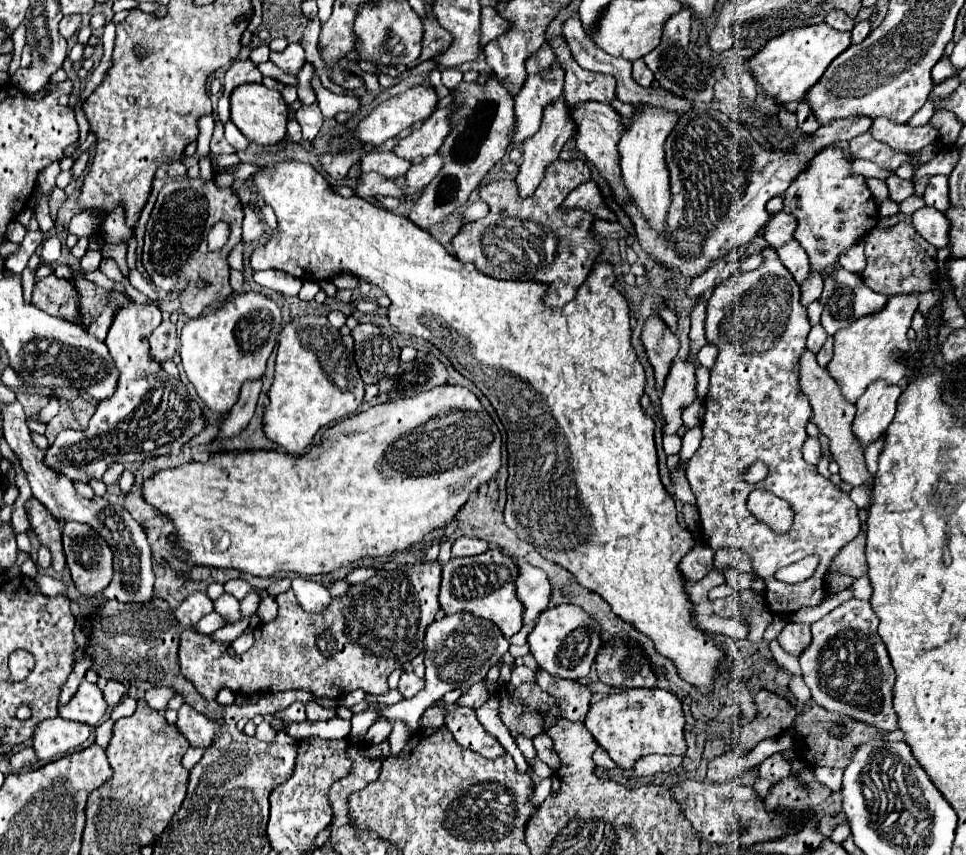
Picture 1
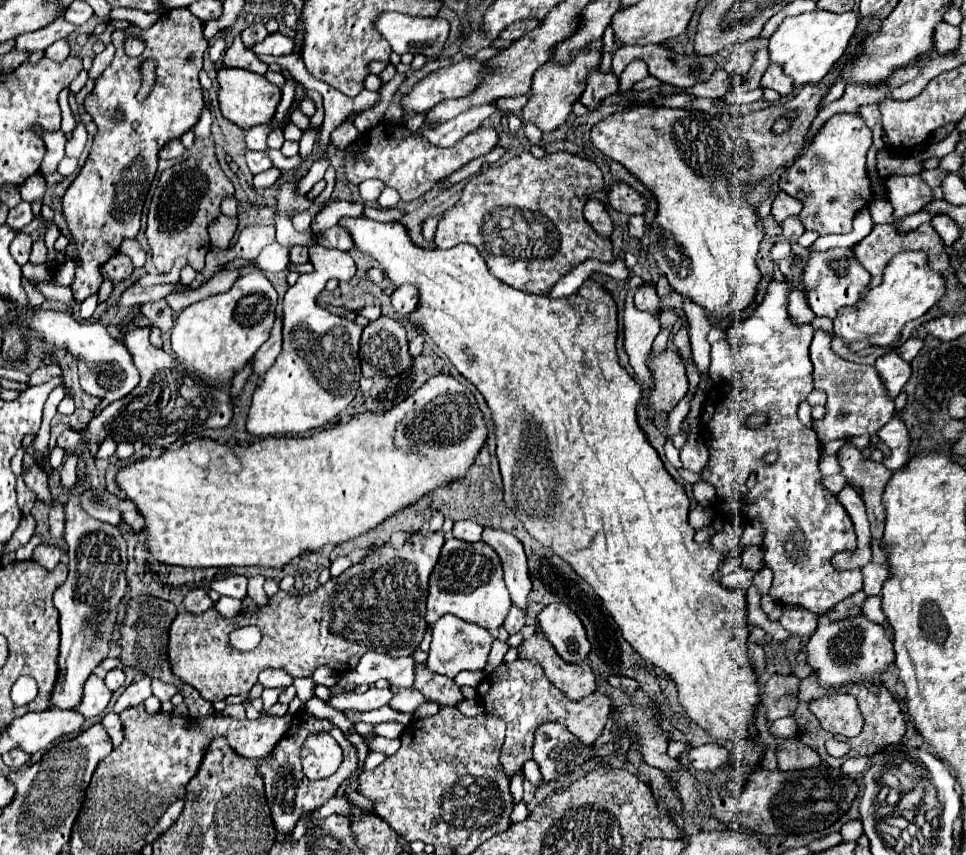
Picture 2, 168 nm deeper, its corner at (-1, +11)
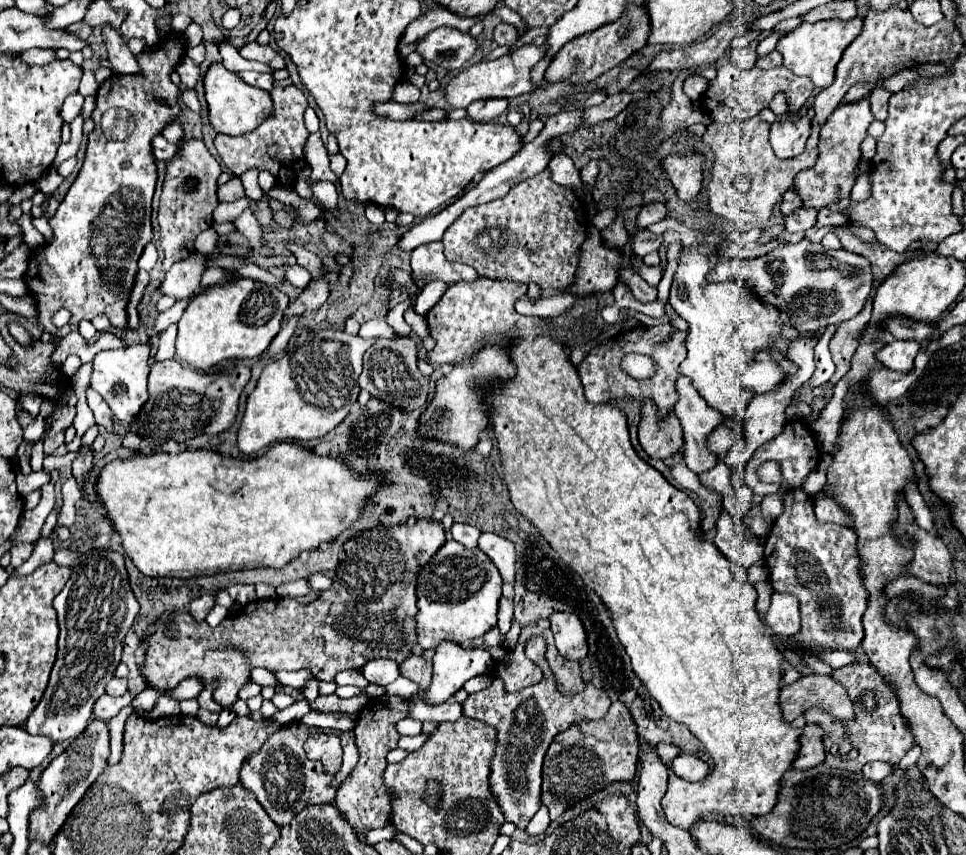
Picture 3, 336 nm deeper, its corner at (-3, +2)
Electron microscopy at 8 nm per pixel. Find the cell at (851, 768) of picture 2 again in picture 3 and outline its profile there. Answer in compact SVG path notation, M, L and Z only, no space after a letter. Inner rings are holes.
M877 761L877 763L869 763L869 765L865 765L863 767L863 775L869 779L869 781L873 781L873 783L877 783L877 781L881 781L883 777L887 777L889 773L891 773L891 765L889 763L883 763L883 761Z

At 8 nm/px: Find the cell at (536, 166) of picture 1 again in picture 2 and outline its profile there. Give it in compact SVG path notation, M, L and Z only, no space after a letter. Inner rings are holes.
M599 40L599 44L591 44L587 52L575 52L575 60L571 60L567 68L555 68L555 64L551 62L543 64L535 72L533 86L531 86L531 100L525 104L521 112L523 122L533 122L535 126L539 126L541 132L553 132L555 128L559 128L567 120L573 102L577 102L579 96L583 94L587 86L587 72L599 68L601 54L603 54L603 40Z

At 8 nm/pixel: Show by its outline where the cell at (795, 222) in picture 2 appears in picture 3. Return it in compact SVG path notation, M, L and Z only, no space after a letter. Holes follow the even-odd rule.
M797 209L797 213L791 213L785 219L785 231L789 231L789 233L805 231L805 229L813 227L815 221L817 221L817 213L813 213L813 209Z

